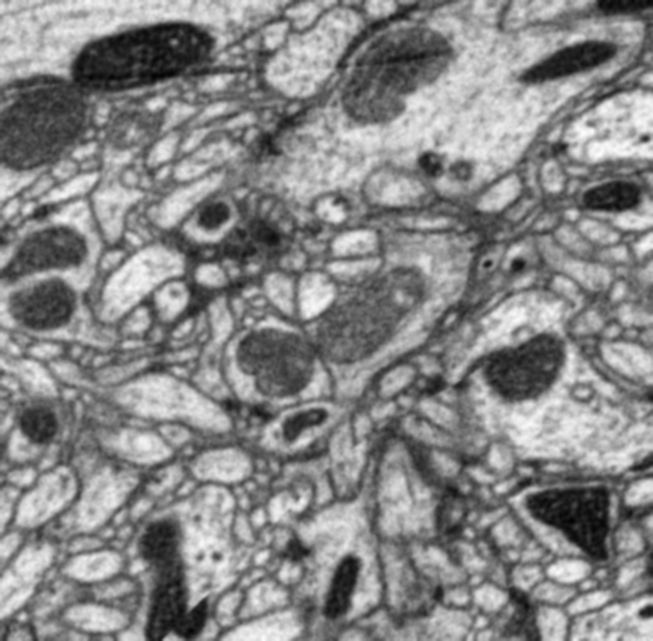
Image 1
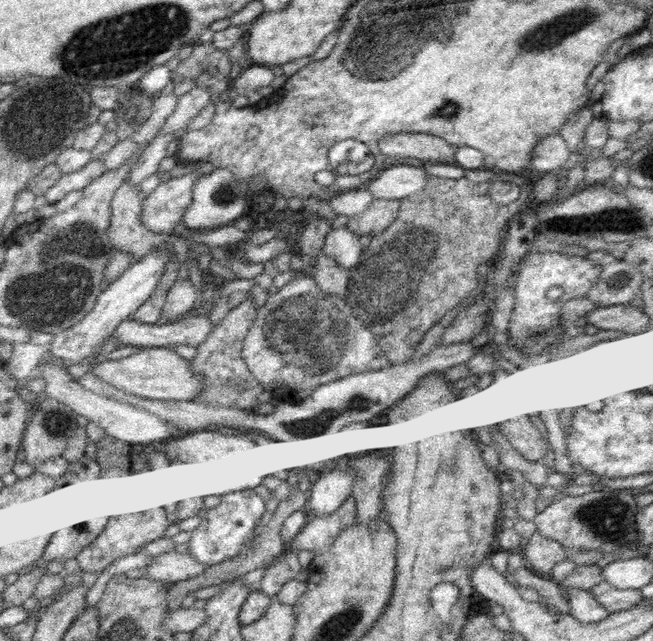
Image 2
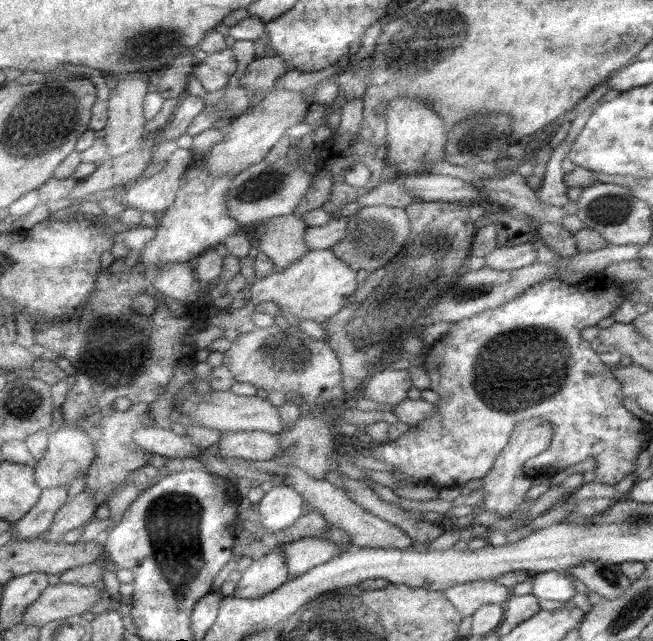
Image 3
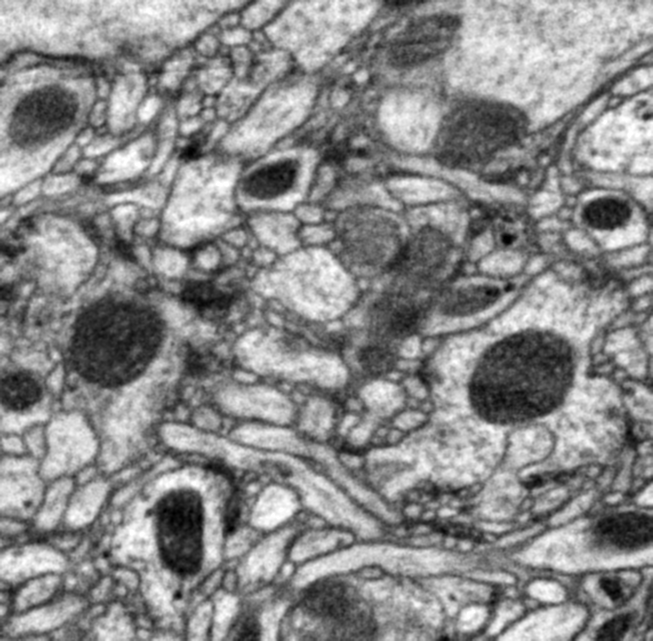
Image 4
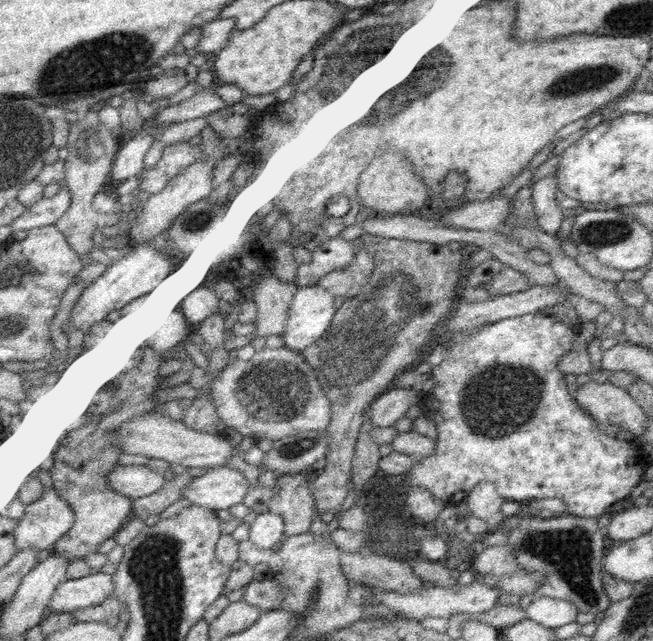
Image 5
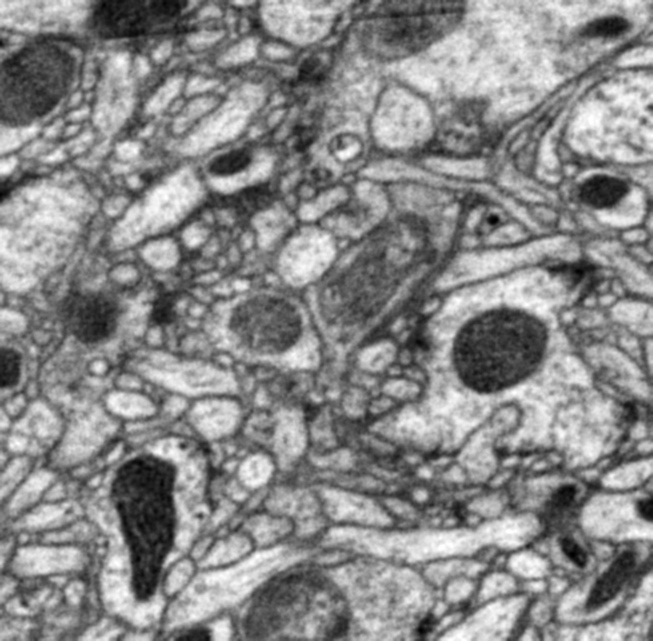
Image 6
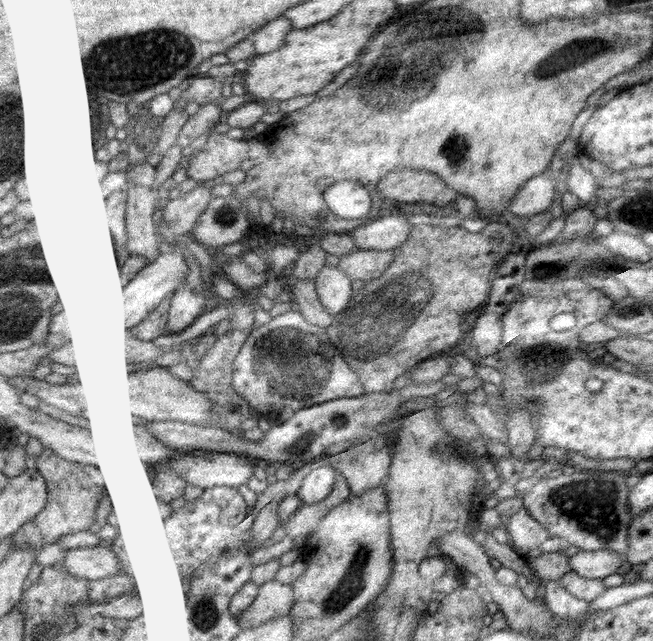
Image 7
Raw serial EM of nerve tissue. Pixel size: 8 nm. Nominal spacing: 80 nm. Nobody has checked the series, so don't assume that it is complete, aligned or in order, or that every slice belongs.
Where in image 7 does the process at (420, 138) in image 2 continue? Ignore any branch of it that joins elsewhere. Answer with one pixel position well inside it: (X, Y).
(403, 186)

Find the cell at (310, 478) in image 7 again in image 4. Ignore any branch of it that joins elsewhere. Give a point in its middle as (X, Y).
(275, 505)

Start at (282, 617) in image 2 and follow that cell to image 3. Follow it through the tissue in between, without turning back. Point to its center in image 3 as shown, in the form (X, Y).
(264, 575)

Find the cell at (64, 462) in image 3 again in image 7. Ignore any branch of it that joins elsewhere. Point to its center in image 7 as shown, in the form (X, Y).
(25, 496)

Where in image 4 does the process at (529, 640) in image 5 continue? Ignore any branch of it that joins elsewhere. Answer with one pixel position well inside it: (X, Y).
(505, 610)

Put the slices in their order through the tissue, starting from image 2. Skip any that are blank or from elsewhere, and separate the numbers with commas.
2, 7, 1, 5, 6, 3, 4

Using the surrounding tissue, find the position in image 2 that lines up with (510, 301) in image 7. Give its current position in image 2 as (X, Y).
(522, 255)

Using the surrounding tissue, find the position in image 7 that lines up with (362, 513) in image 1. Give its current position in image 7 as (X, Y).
(381, 499)

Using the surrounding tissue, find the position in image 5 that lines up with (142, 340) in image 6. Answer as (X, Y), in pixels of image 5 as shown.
(152, 416)

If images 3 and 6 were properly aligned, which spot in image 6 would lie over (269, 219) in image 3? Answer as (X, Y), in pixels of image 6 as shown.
(254, 188)

